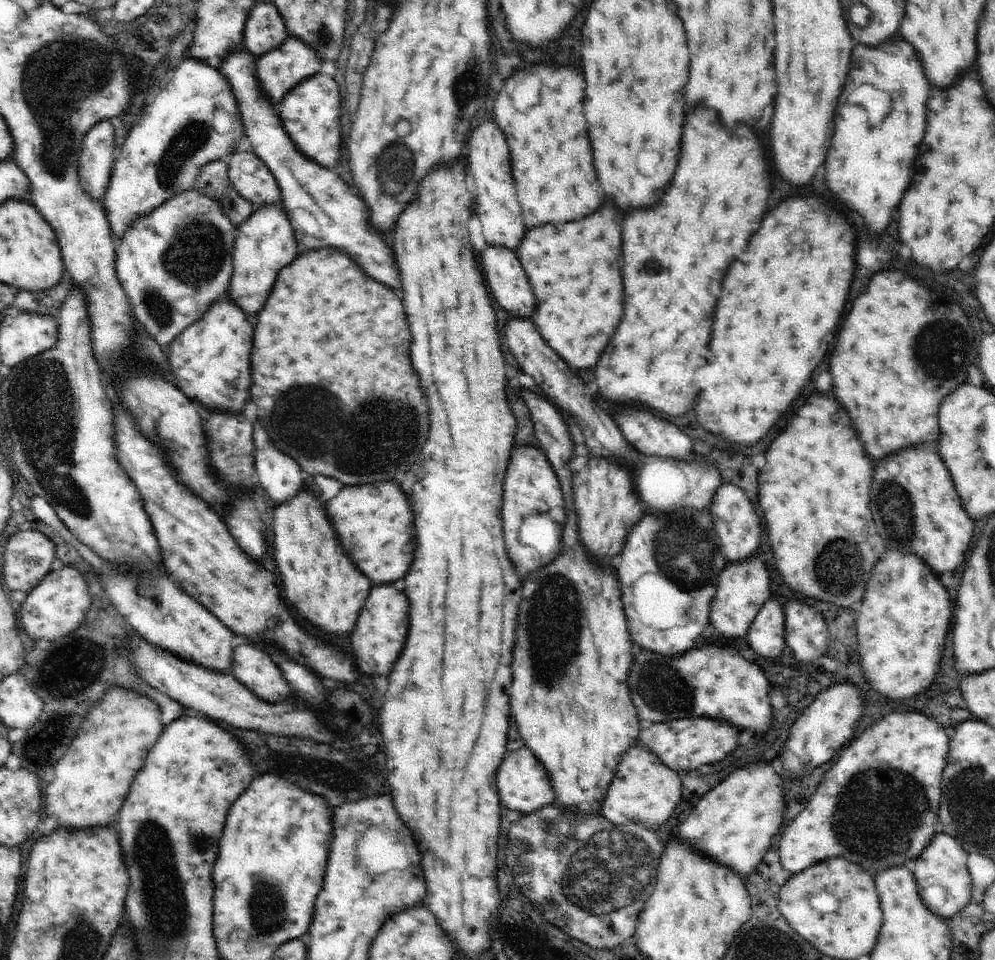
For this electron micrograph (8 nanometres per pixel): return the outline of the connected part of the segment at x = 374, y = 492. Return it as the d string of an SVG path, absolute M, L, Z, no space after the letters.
M374 482L366 486L346 486L334 500L328 502L328 514L330 514L330 520L334 522L334 528L338 530L337 535L344 550L350 554L354 564L372 580L372 584L396 582L408 574L408 568L412 566L412 560L414 560L416 538L412 534L416 530L414 530L414 514L408 504L408 496L402 492L400 484Z

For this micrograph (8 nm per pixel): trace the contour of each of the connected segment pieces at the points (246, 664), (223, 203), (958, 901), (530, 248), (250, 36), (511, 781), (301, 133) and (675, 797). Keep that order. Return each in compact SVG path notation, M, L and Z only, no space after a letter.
M242 644L234 650L232 674L266 702L282 702L292 692L274 660L250 644Z
M228 158L204 165L191 188L219 202L222 212L238 230L257 208L240 196L229 179L228 169Z
M935 833L922 855L915 860L913 874L922 901L928 910L944 920L951 920L972 899L973 883L967 868L968 856L957 839L947 833Z
M610 202L600 206L592 216L568 224L544 224L532 228L518 248L517 257L523 264L528 280L538 298L534 324L551 349L564 359L574 371L596 366L606 344L616 332L624 312L624 286L622 286L622 240L620 224L624 214Z
M273 2L256 3L244 29L244 46L256 58L278 48L288 37L279 10Z
M520 748L516 752L512 752L510 756L504 758L502 766L498 768L498 792L500 792L500 800L510 808L510 810L518 810L522 815L531 814L536 810L553 804L556 801L556 792L547 773L544 764L528 750L528 748Z
M318 72L307 78L286 94L277 111L290 140L308 160L326 168L334 168L338 164L342 148L342 95L333 77Z
M641 743L632 746L618 764L614 779L604 796L599 814L615 827L628 828L632 822L658 828L672 821L676 804L682 800L682 775L661 762Z

